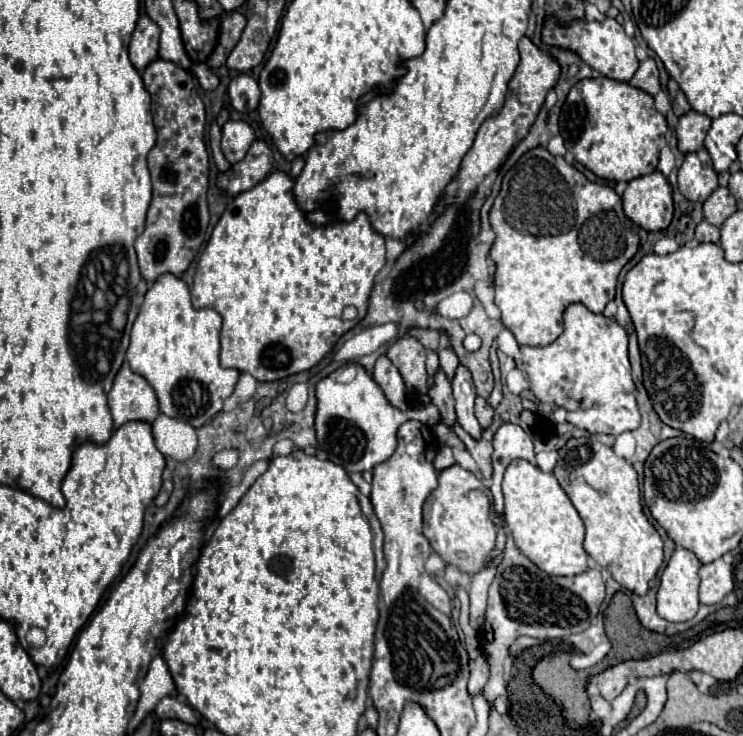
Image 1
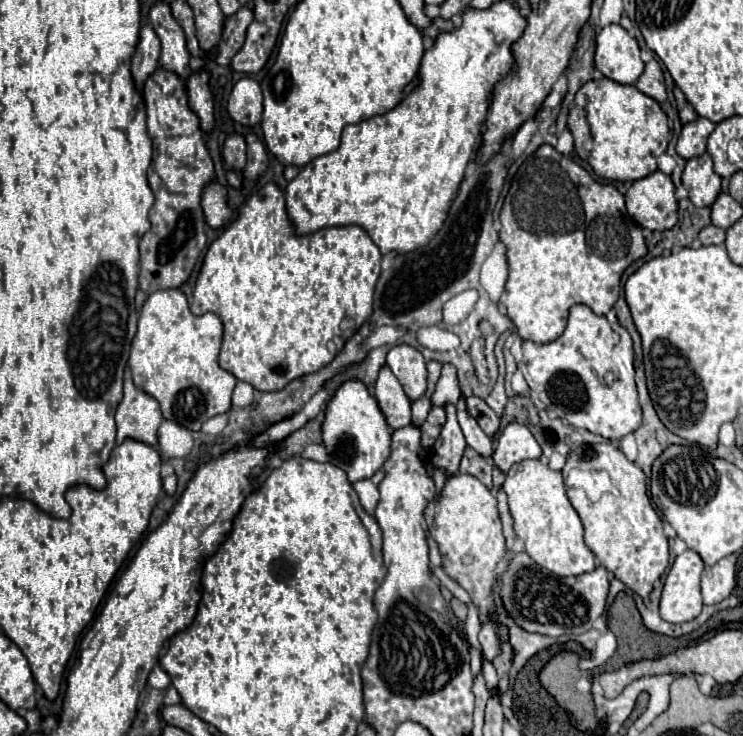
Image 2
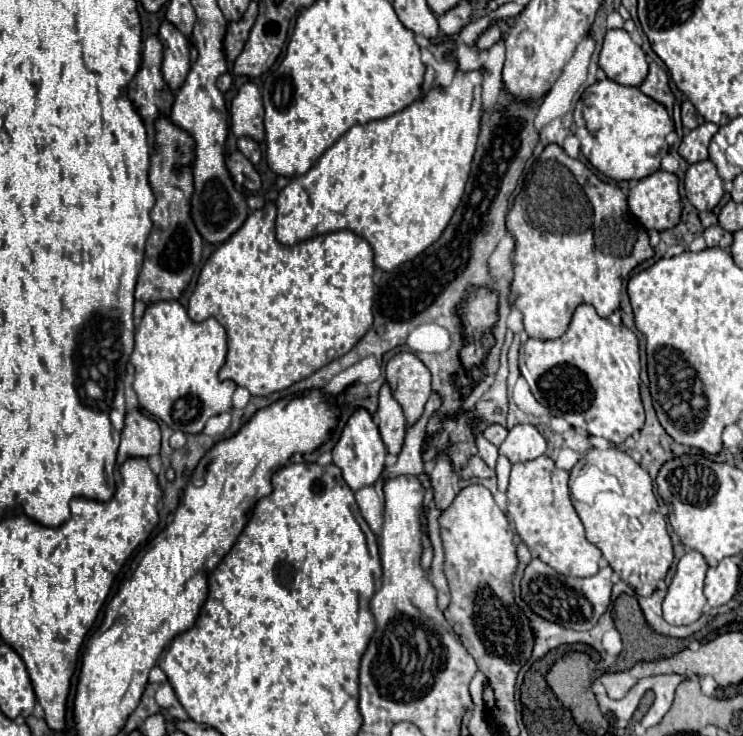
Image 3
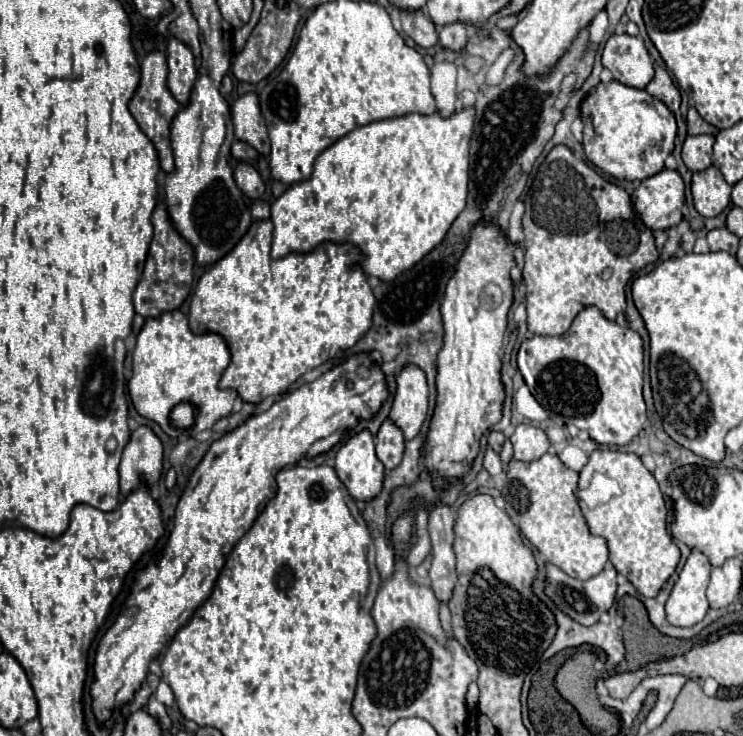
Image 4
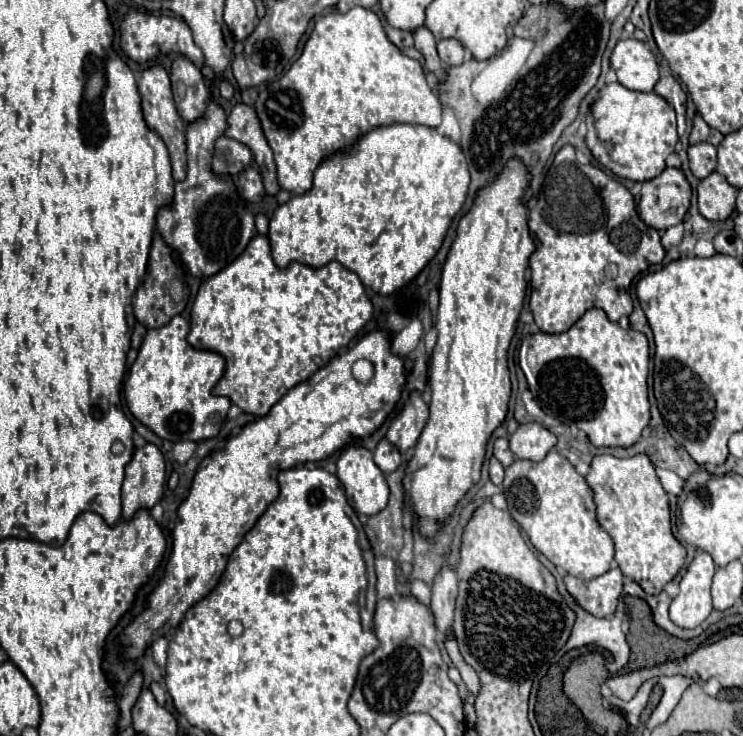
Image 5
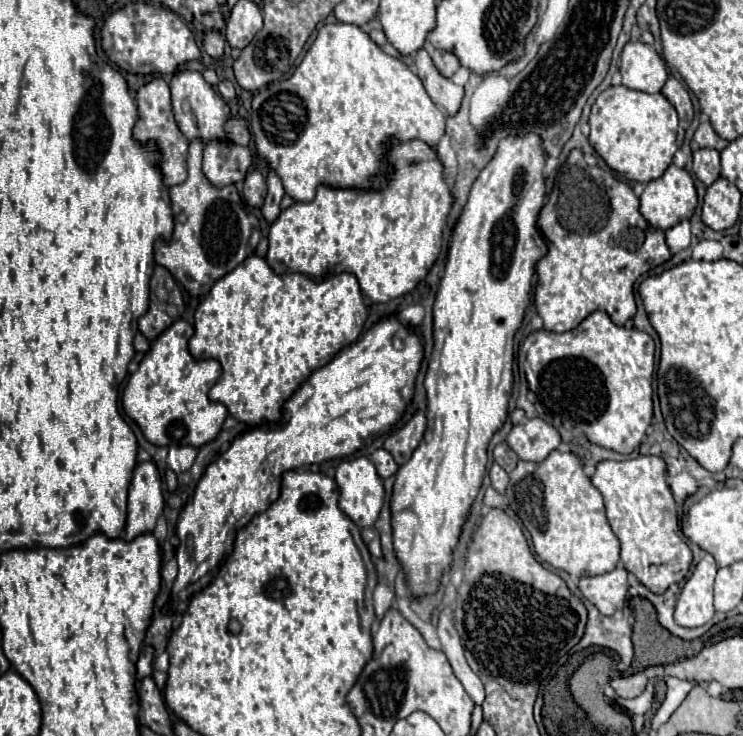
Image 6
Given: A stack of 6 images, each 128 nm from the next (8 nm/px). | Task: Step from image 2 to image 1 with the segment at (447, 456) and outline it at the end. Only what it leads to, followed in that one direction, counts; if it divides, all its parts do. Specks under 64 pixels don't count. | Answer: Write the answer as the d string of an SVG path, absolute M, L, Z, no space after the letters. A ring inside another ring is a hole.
M442 370L436 372L436 380L434 380L434 386L428 390L428 396L432 398L432 404L440 410L442 424L446 424L448 428L454 428L454 424L456 424L456 412L454 412L452 388L450 388L450 382L446 380L446 376L444 376Z

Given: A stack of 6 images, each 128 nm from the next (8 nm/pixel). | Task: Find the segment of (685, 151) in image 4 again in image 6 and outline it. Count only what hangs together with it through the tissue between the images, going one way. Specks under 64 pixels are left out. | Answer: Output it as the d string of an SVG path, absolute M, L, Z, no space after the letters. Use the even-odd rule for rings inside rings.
M716 150L694 152L694 174L706 186L714 184L720 178L720 154Z

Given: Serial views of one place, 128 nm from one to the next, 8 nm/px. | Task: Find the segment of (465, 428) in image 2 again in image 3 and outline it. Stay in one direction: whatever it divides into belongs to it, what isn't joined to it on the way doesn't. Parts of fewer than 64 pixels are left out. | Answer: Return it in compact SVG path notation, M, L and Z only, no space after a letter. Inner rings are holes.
M476 434L476 444L478 444L478 456L488 464L488 468L494 468L498 460L498 448L492 442L488 442L482 434Z

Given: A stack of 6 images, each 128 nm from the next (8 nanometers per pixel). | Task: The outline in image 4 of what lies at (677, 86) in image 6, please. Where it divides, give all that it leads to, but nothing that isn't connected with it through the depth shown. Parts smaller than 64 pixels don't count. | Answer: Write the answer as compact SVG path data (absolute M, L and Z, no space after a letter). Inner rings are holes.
M656 68L656 76L646 86L646 92L652 94L654 98L662 100L672 112L680 110L680 92L678 92L678 88L674 86L670 74L664 68Z

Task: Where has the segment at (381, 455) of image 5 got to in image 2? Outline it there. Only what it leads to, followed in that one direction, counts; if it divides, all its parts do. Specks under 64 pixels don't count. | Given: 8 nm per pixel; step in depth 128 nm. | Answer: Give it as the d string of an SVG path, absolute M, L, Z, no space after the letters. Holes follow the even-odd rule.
M384 366L378 374L378 380L374 384L374 398L380 406L380 410L386 416L386 422L392 430L404 428L410 422L410 400L406 398L400 382L390 372L388 366Z

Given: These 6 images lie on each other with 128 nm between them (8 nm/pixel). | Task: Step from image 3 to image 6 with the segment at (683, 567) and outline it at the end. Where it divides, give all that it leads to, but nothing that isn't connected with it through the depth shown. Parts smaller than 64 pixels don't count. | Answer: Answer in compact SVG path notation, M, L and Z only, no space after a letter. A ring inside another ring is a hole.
M704 554L704 558L696 564L694 574L686 580L682 594L676 604L676 624L684 628L696 628L704 626L714 616L714 604L712 604L712 586L716 578L716 560L710 554Z

